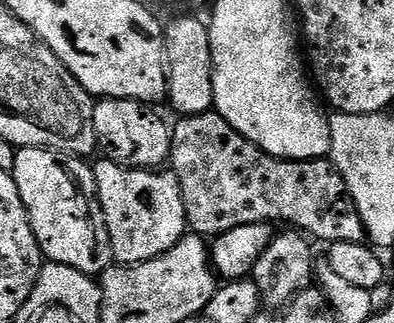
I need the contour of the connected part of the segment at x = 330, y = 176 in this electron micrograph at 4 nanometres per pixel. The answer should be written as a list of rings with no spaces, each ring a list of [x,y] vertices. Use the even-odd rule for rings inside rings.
[[[217,111],[184,117],[175,122],[170,135],[168,165],[180,183],[186,224],[195,234],[213,239],[232,231],[232,227],[244,227],[248,223],[264,225],[287,221],[290,224],[287,226],[309,235],[315,242],[363,243],[367,240],[360,211],[350,198],[346,180],[338,174],[333,161],[289,161],[283,157],[268,155],[260,147],[246,141],[244,135],[237,133]]]

